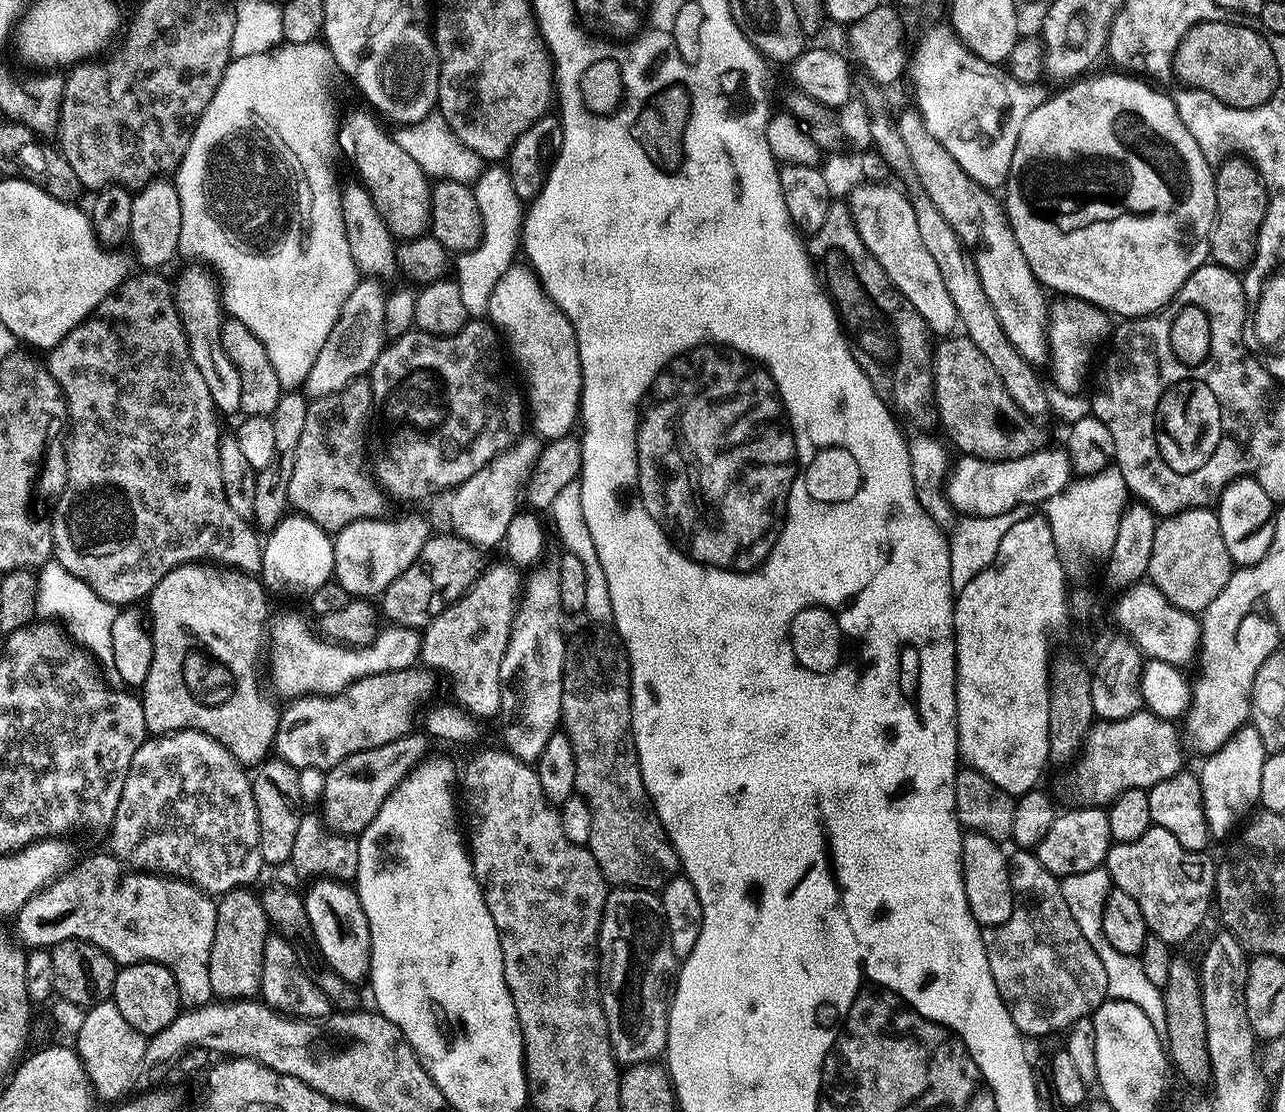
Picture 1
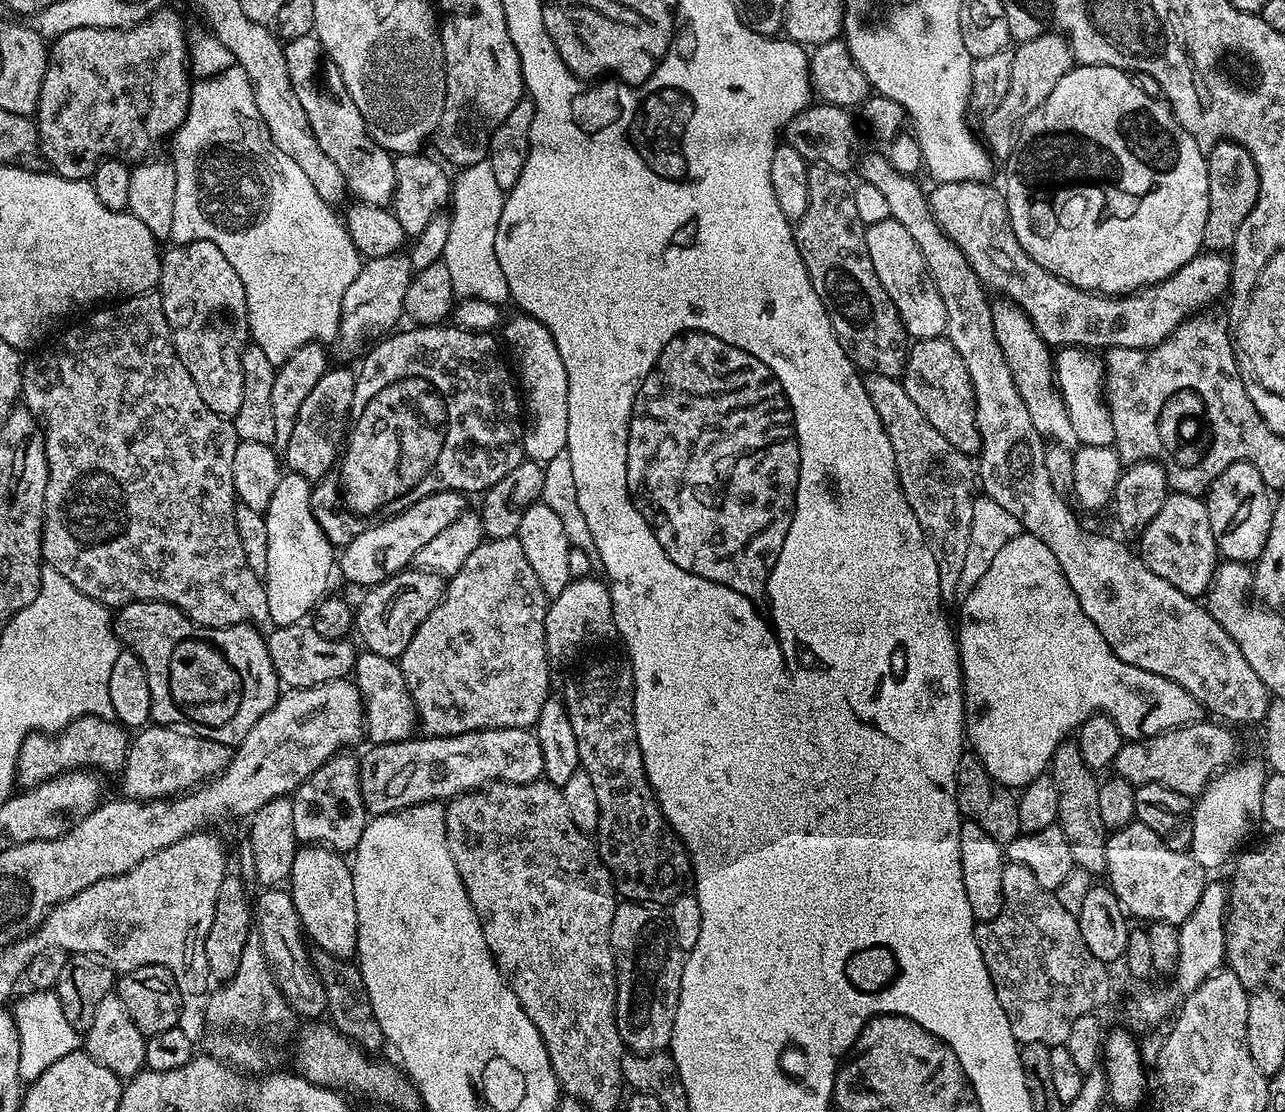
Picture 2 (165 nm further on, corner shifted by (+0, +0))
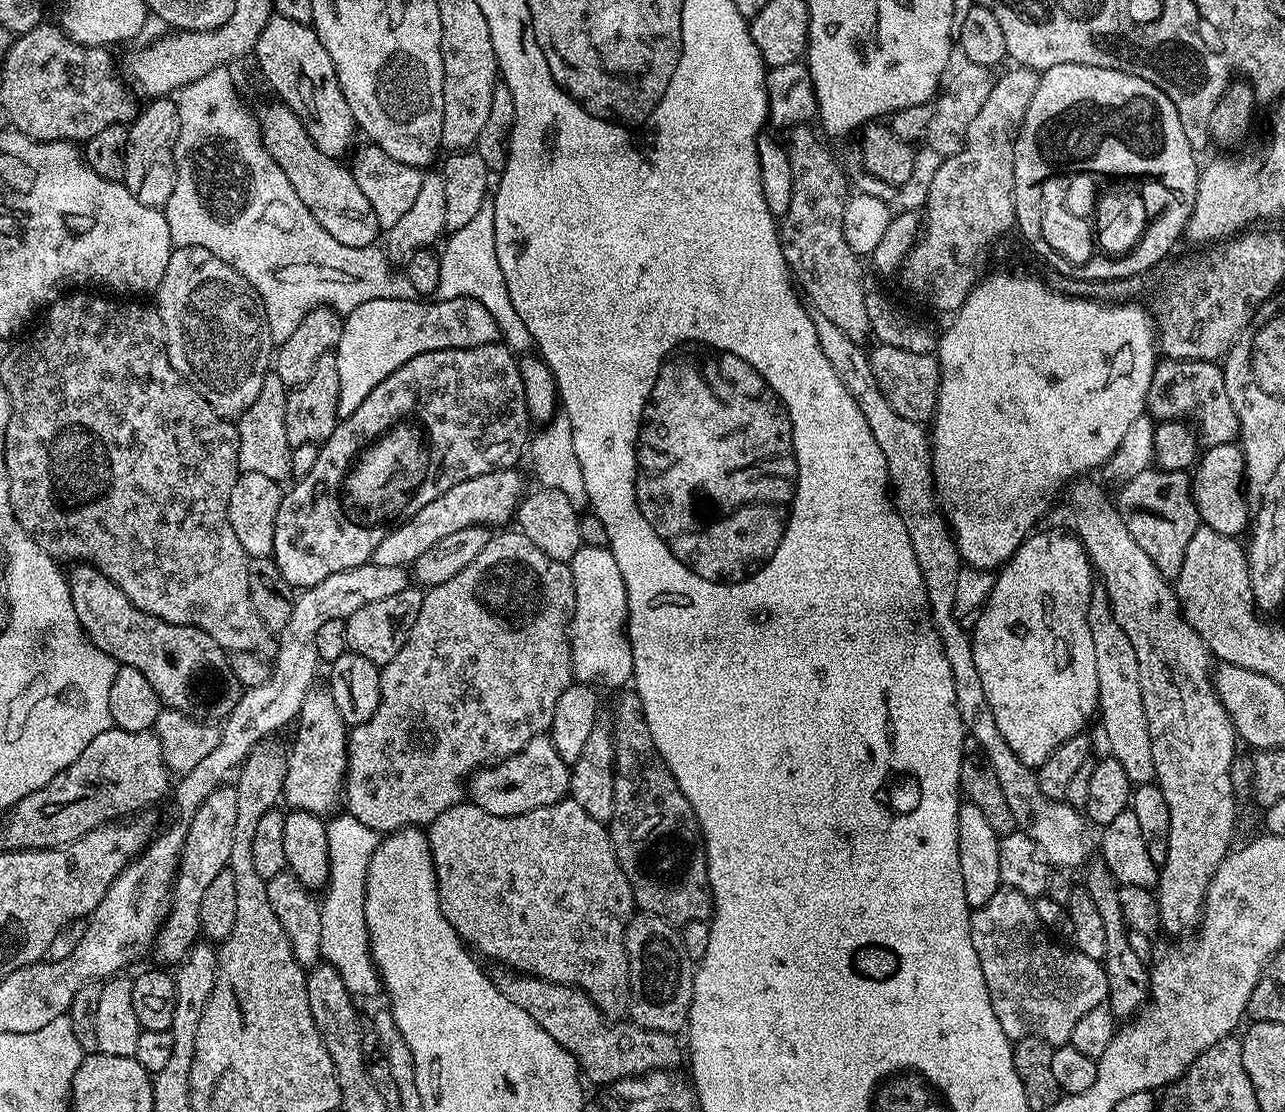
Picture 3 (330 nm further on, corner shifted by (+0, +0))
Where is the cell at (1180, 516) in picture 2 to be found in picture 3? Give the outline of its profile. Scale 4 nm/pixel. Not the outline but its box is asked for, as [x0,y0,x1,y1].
[1114,466,1201,578]

